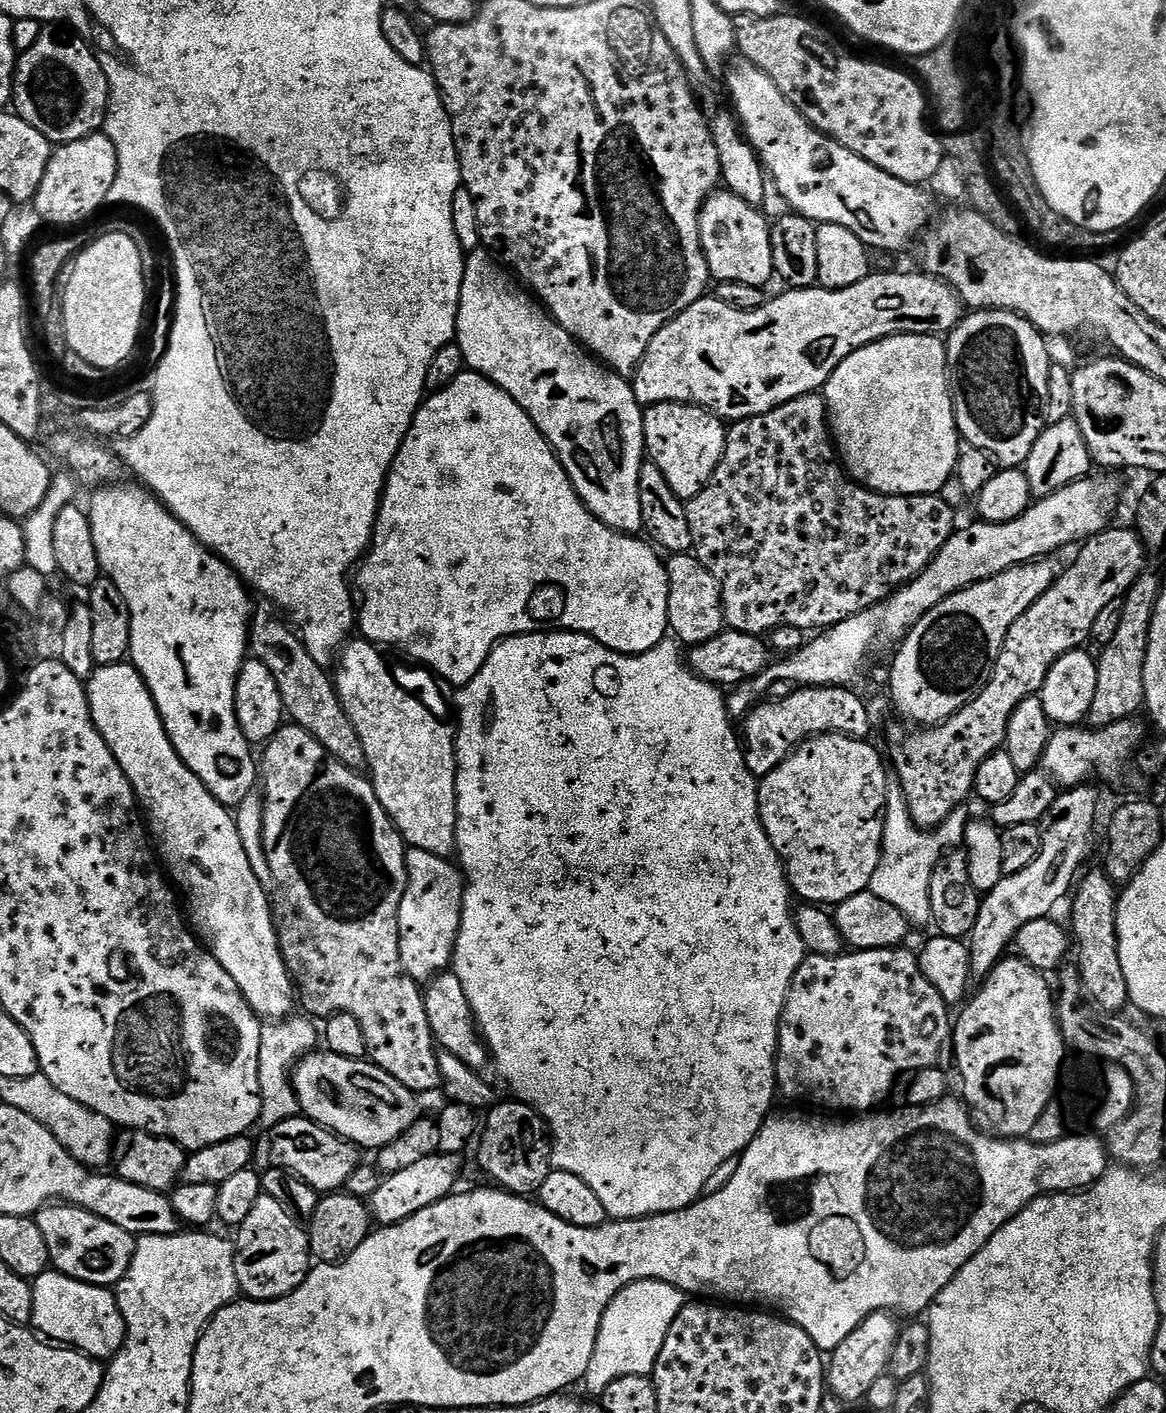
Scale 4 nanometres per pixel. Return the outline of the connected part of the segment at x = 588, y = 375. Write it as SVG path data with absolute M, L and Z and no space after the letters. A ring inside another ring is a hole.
M472 250L467 253L454 342L462 350L465 365L471 371L506 390L506 394L510 394L510 398L514 398L514 402L518 402L518 406L522 406L522 410L530 414L534 426L538 426L538 430L548 439L548 445L560 459L568 480L580 495L580 501L601 522L616 532L643 533L638 478L640 467L646 463L644 414L631 383L621 373L613 372L593 358L573 340L571 334L561 324L557 324L497 263L491 251Z

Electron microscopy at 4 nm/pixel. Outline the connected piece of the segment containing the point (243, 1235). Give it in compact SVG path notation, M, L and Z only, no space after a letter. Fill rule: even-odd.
M262 1194L258 1202L254 1202L254 1210L246 1214L246 1222L242 1222L234 1235L234 1247L236 1249L236 1261L234 1270L238 1278L240 1292L249 1300L277 1300L283 1296L289 1296L308 1276L314 1264L312 1248L308 1245L308 1233L302 1227L301 1221L290 1218L284 1207L273 1196Z

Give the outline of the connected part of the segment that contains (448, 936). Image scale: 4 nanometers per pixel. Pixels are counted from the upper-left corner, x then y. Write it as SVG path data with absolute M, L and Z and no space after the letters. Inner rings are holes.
M408 848L404 857L408 881L398 910L400 957L404 972L414 981L426 982L452 963L452 951L460 929L464 905L464 877L451 859L426 850Z

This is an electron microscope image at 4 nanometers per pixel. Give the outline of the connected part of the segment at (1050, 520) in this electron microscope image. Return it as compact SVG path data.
M1085 478L1058 490L1049 496L1041 496L1035 502L1029 504L1028 508L1018 518L1010 522L1001 524L986 524L975 522L957 527L952 533L952 537L938 550L938 554L913 580L896 589L887 600L881 604L875 604L872 608L862 610L842 622L832 625L830 628L823 629L819 634L807 641L804 647L798 652L791 653L781 664L776 662L769 663L768 667L762 669L756 676L751 676L748 680L743 680L735 685L727 693L728 715L732 718L743 718L748 715L751 708L755 708L769 695L772 684L792 684L788 686L807 686L810 688L830 688L833 686L852 686L859 678L860 671L864 668L864 663L868 660L868 655L876 648L879 640L896 640L908 635L908 632L918 621L925 616L938 602L950 598L963 588L969 588L971 584L982 582L986 578L994 578L1000 572L1010 570L1019 564L1031 564L1041 558L1051 557L1051 552L1056 552L1059 548L1064 548L1067 544L1079 545L1092 536L1096 536L1105 531L1113 523L1112 520L1112 499L1116 496L1116 488L1108 480L1092 480Z

